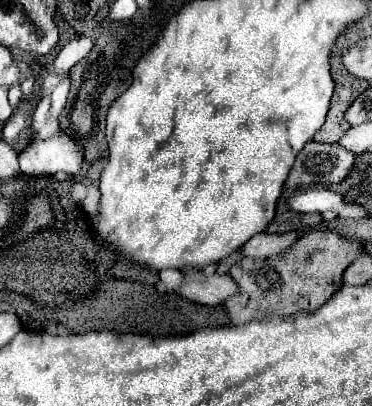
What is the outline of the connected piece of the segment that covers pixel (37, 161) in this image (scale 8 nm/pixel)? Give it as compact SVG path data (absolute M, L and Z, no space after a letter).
M57 132L55 136L41 140L41 142L31 142L19 156L21 172L27 176L53 176L57 172L65 172L69 176L77 176L83 170L83 148L67 134Z

